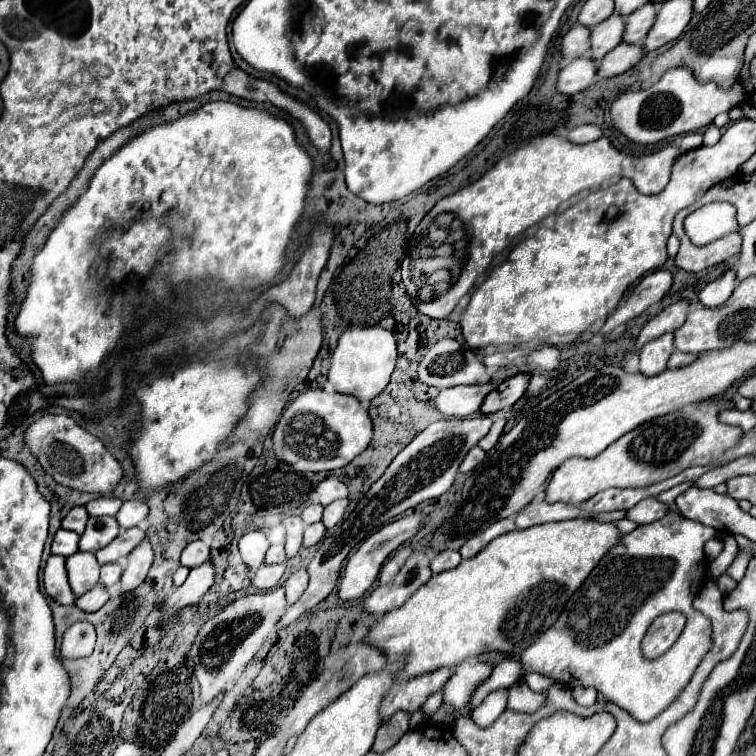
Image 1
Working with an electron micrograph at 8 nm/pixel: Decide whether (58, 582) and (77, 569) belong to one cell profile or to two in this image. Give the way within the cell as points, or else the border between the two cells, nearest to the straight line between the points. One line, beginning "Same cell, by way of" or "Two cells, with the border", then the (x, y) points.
Two cells, with the border (66, 558), (65, 568), (67, 571), (69, 584), (71, 585), (72, 591), (74, 592), (74, 595), (77, 598)

